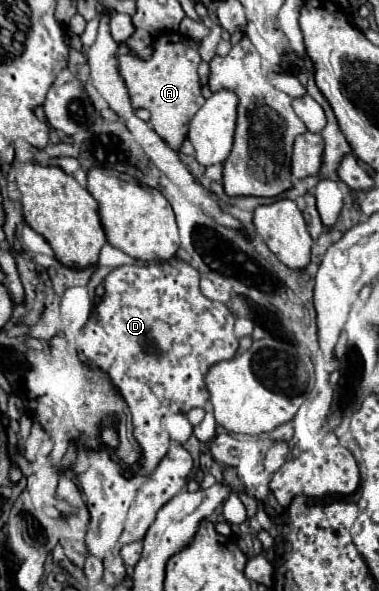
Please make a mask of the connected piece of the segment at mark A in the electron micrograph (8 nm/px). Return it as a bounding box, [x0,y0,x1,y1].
[119,32,205,150]

